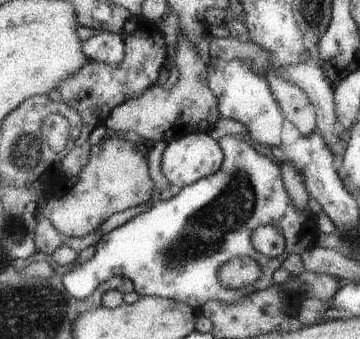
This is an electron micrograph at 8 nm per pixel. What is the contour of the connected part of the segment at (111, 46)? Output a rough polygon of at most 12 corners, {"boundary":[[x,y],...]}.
{"boundary":[[101,31],[83,44],[89,61],[117,65],[121,34]]}

